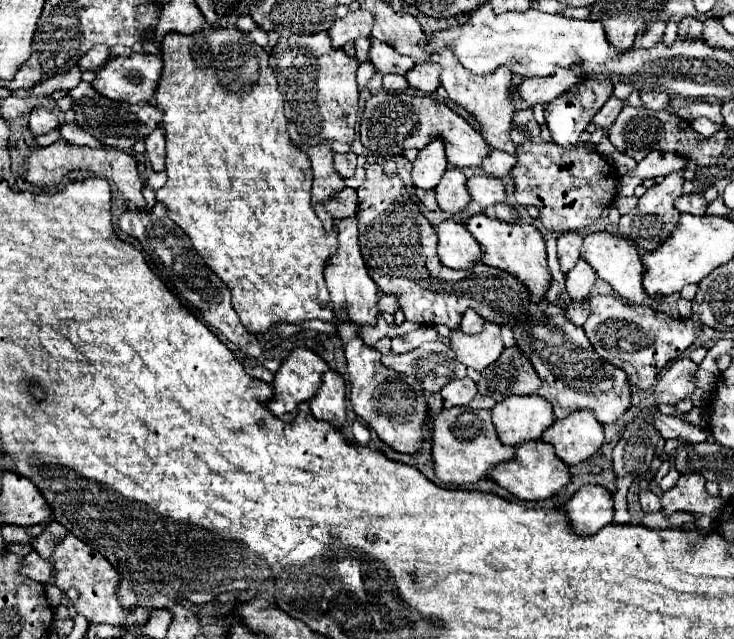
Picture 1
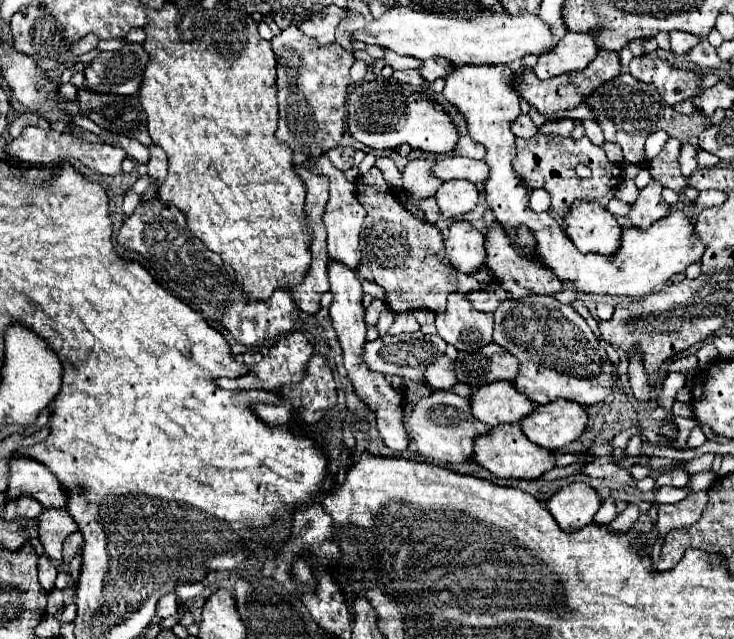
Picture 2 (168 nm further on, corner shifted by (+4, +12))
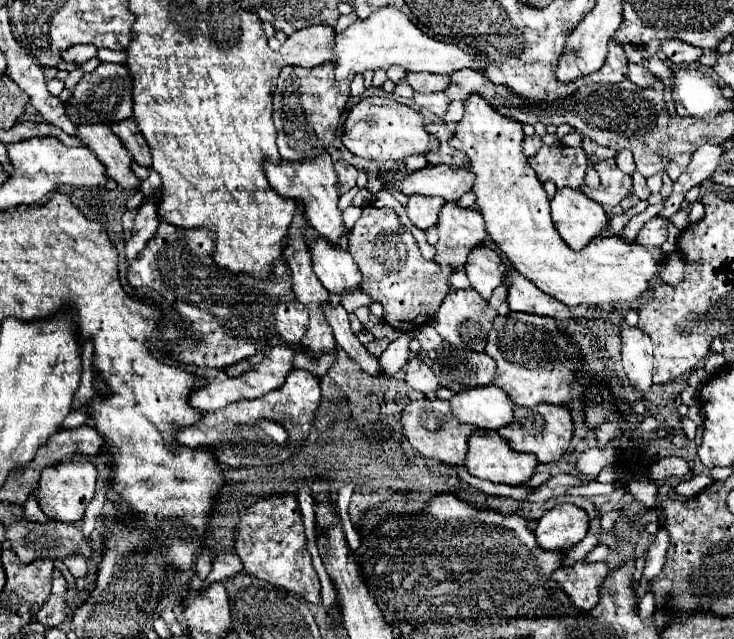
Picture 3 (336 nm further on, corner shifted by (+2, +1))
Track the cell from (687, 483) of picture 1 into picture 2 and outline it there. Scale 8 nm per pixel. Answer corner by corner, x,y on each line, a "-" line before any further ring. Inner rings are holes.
707,490
691,494
679,504
659,506
659,520
657,520
659,536
665,538
671,528
685,528
685,526
695,524
699,516
703,514
705,506
707,506

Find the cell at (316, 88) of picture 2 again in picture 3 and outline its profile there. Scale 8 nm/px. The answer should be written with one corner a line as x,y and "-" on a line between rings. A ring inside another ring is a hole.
323,63
317,67
283,65
273,93
273,121
277,129
277,147
285,161
309,163
319,157
327,145
341,137
341,115
349,101
351,79
335,79
335,65

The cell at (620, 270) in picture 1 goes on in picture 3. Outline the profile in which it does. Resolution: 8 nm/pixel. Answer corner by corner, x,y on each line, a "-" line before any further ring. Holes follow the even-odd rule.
559,189
555,193
551,199
551,219
561,239
573,251
583,251
609,227
605,209
573,189

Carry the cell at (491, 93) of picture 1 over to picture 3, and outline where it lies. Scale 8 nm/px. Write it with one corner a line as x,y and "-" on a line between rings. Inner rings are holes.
473,93
465,101
465,113
463,119
455,125
455,135
451,137
451,145
463,153
467,153
471,167
477,175
473,193
477,195
477,207
487,223
489,237
497,243
497,247
507,255
507,259
513,263
513,267
527,277
533,285
537,285
547,295
559,299
561,303
575,307
575,305
589,305
589,307
613,307
619,303
635,303
639,301
651,285
653,277
661,277
665,269
665,253
661,247
643,247
637,243
625,243
621,237
609,237
609,239
595,239
585,251
569,251
565,247
563,239
557,235
551,215
549,215
549,199
545,195
545,189
541,181
537,179
535,171
529,167
527,157
521,153
523,143
523,129
521,123
499,115
481,95

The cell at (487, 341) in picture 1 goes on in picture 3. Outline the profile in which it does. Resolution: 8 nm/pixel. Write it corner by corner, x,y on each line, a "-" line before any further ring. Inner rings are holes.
451,289
449,295
445,297
443,305
439,307
437,315
433,315
431,325
437,329
437,333
447,343
481,353
481,351
485,351
487,337
489,337
495,317
497,317
497,313
487,305
485,299
479,297
479,293
475,289

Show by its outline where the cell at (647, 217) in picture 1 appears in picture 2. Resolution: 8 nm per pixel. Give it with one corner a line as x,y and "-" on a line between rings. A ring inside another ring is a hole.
651,182
647,188
639,192
639,198
635,200
629,218
637,230
647,230
655,220
669,216
671,206
663,202
661,198
663,186
659,182

